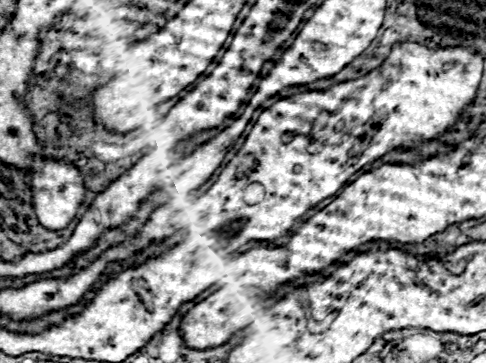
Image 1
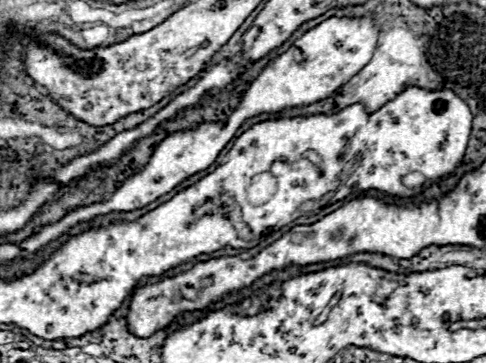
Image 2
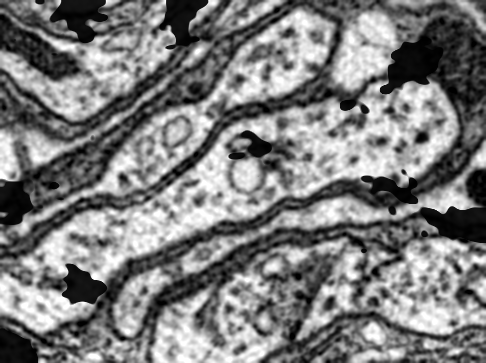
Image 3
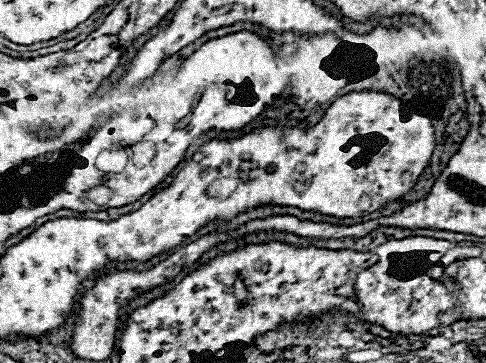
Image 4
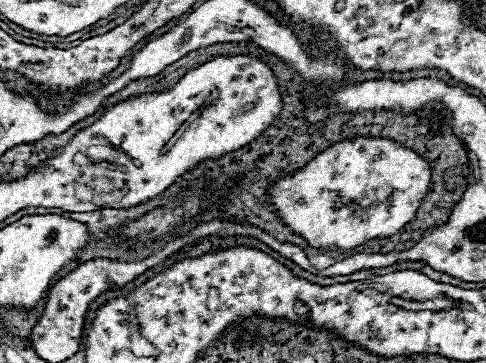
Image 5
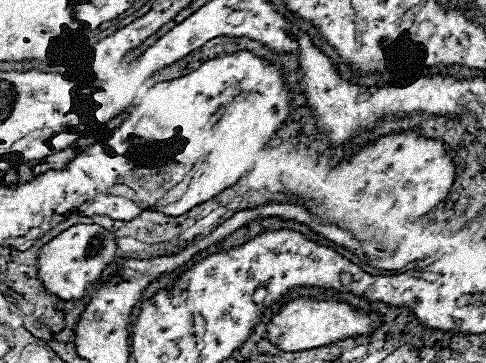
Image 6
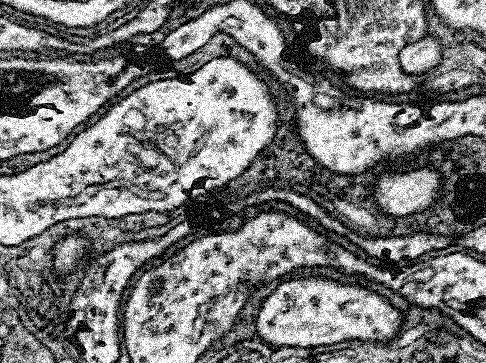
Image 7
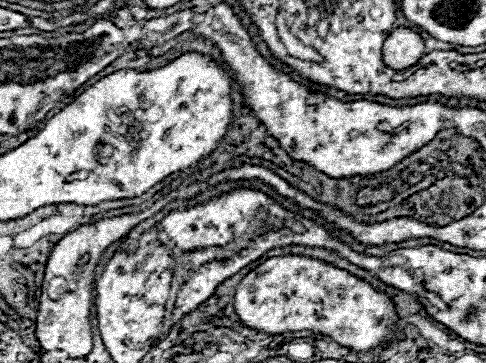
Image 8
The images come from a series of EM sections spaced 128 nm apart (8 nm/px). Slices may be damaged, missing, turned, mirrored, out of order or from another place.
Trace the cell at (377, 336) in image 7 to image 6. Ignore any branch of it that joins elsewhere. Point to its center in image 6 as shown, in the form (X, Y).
(303, 324)

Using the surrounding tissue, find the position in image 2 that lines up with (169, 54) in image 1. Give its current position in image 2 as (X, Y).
(164, 56)

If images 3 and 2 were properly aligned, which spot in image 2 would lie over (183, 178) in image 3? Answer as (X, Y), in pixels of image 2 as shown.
(195, 187)

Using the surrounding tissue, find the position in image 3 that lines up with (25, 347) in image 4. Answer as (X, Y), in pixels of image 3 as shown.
(49, 325)

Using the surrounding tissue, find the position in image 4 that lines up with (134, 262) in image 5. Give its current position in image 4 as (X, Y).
(151, 256)

